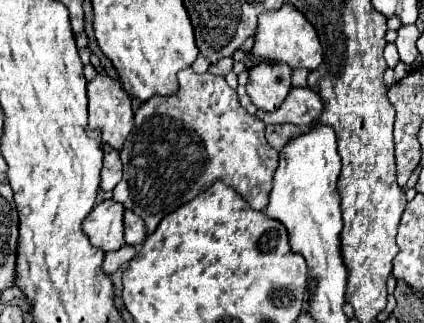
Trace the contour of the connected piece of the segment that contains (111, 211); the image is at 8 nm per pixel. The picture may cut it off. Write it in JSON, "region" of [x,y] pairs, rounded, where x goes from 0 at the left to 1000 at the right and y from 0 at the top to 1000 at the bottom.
{"region":[[[264,616],[226,635],[198,684],[198,721],[222,765],[241,777],[274,777],[292,759],[292,641]]]}

